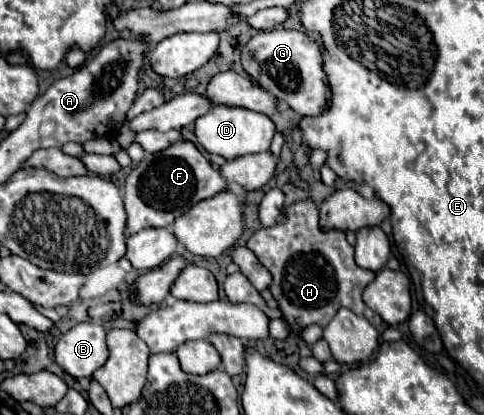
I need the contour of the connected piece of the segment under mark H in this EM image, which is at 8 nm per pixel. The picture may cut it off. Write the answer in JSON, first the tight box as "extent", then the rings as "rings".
{"extent":[247,199,381,333],"rings":[[[313,199],[291,203],[285,209],[285,217],[287,221],[283,225],[257,229],[249,237],[247,249],[251,249],[261,265],[271,271],[271,293],[275,299],[281,299],[279,307],[289,329],[297,333],[311,323],[325,327],[339,307],[349,307],[357,315],[367,317],[367,321],[377,327],[381,323],[381,317],[361,299],[363,289],[375,279],[375,273],[357,267],[353,259],[353,247],[349,245],[345,231],[321,231],[319,207]]]}

